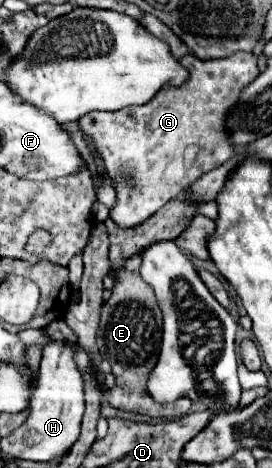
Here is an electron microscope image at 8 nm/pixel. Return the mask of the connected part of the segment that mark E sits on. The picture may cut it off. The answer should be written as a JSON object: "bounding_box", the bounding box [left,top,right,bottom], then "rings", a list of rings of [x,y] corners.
{"bounding_box":[96,255,192,417],"rings":[[[138,255],[130,257],[126,261],[126,267],[122,267],[116,277],[116,285],[112,289],[112,297],[104,303],[102,319],[100,319],[100,333],[96,335],[96,345],[112,365],[112,373],[116,377],[116,385],[108,389],[102,395],[102,405],[108,403],[116,409],[140,413],[148,417],[164,417],[164,415],[186,415],[190,411],[192,401],[182,399],[182,403],[156,403],[146,393],[146,381],[150,371],[156,365],[158,351],[160,351],[160,339],[162,339],[162,313],[158,309],[156,297],[152,287],[144,283],[144,279],[138,273],[140,259]]]}

